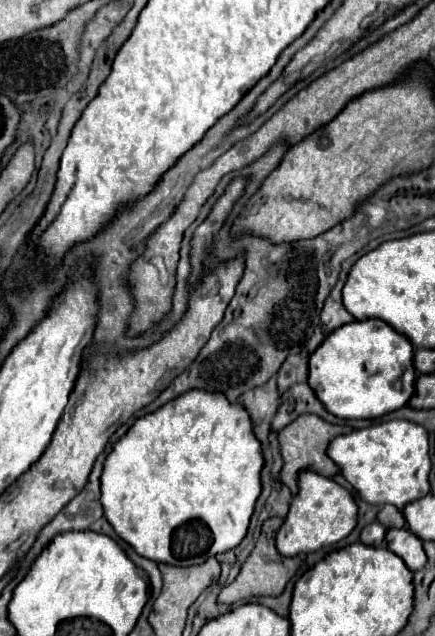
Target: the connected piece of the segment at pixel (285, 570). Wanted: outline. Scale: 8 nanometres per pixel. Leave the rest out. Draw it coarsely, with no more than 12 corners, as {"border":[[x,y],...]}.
{"border":[[278,518],[262,534],[236,580],[218,594],[220,604],[252,596],[278,596],[300,558],[274,548]]}

